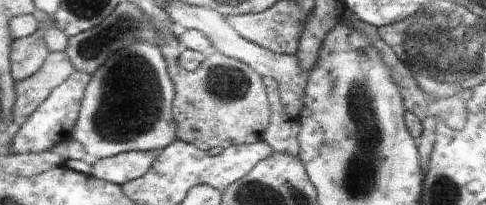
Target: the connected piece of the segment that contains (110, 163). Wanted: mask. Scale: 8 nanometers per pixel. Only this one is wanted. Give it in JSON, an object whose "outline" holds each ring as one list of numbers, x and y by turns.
{"outline":[[156,151,123,152,110,158,96,159,91,166,91,176,122,186,147,173,154,161]]}

